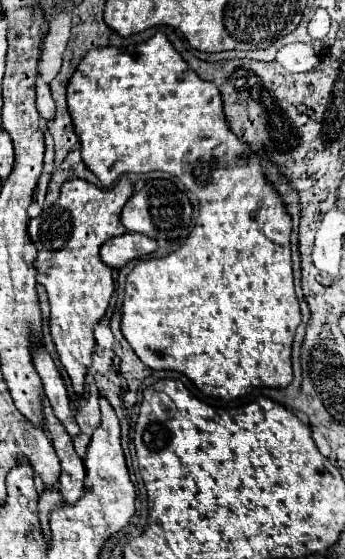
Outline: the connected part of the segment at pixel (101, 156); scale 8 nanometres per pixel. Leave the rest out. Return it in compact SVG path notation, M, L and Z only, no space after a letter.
M155 33L149 41L129 45L129 47L97 47L91 49L81 63L77 65L73 77L67 85L67 109L73 119L73 127L77 133L77 139L81 143L81 157L87 165L87 169L99 179L103 187L111 187L123 173L149 173L149 171L167 171L185 183L189 191L193 191L199 197L201 211L195 229L185 239L185 243L173 251L167 257L161 259L149 259L139 261L135 269L127 275L127 287L125 287L125 301L123 301L123 319L121 319L121 331L129 345L135 349L137 357L151 369L161 371L179 371L187 375L205 395L233 401L241 395L245 395L253 387L273 387L281 389L287 387L293 381L293 369L291 369L291 347L295 339L297 325L301 323L301 311L299 301L293 287L293 269L291 269L291 249L289 249L289 237L291 237L291 215L287 213L279 193L273 189L271 183L261 173L259 157L251 151L247 143L243 143L237 135L231 133L227 127L227 121L223 117L223 101L219 95L219 89L211 81L203 81L195 75L195 71L183 61L183 57L173 49L173 45L167 41L163 33Z

